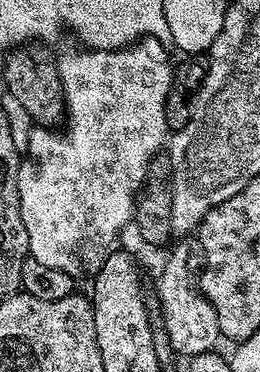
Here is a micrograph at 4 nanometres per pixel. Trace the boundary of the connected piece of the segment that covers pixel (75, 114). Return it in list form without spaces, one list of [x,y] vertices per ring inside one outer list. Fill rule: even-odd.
[[[139,39],[138,42],[130,44],[128,47],[121,47],[115,51],[96,51],[93,49],[77,49],[70,51],[66,56],[57,60],[58,72],[62,78],[62,91],[66,94],[65,118],[78,123],[67,135],[61,135],[58,129],[51,129],[46,125],[38,125],[30,132],[30,140],[24,152],[24,158],[18,164],[18,196],[20,197],[20,213],[24,221],[24,229],[28,233],[28,245],[30,246],[29,258],[41,261],[43,265],[49,265],[51,269],[64,269],[64,273],[75,277],[87,275],[93,277],[104,265],[104,261],[110,256],[114,243],[121,233],[122,227],[130,227],[134,217],[134,205],[136,202],[136,192],[146,182],[146,171],[150,167],[152,160],[167,146],[168,132],[166,133],[166,103],[171,102],[170,88],[176,82],[176,71],[165,59],[167,46],[159,39]],[[102,123],[130,123],[130,151],[126,147],[114,147],[111,151],[106,151],[110,143],[118,139],[114,131],[109,131]]]

